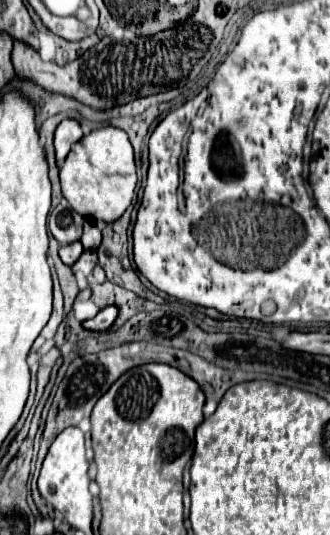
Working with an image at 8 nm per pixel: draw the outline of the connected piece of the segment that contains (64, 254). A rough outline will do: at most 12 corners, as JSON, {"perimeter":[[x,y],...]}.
{"perimeter":[[79,240],[59,248],[61,260],[69,266],[81,256]]}

